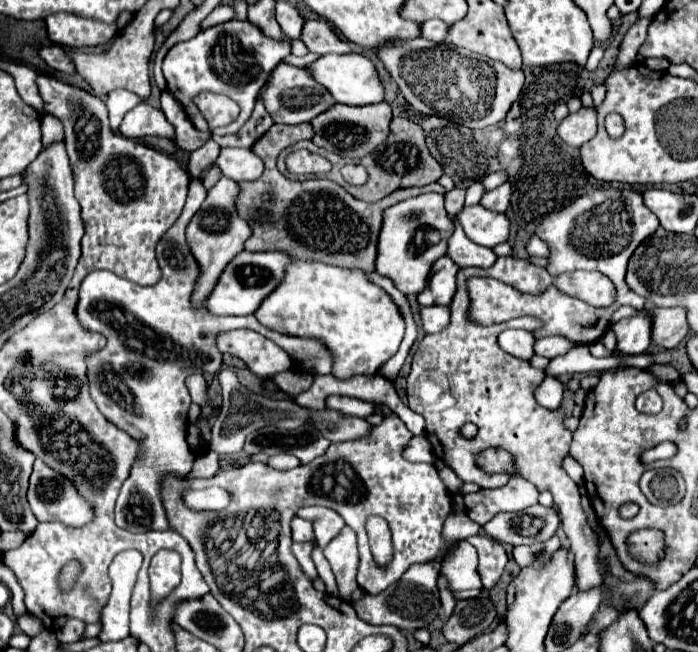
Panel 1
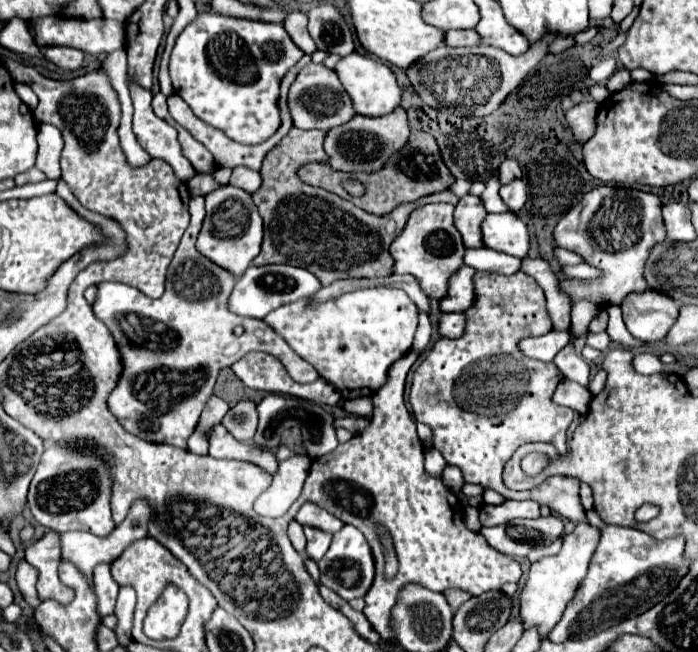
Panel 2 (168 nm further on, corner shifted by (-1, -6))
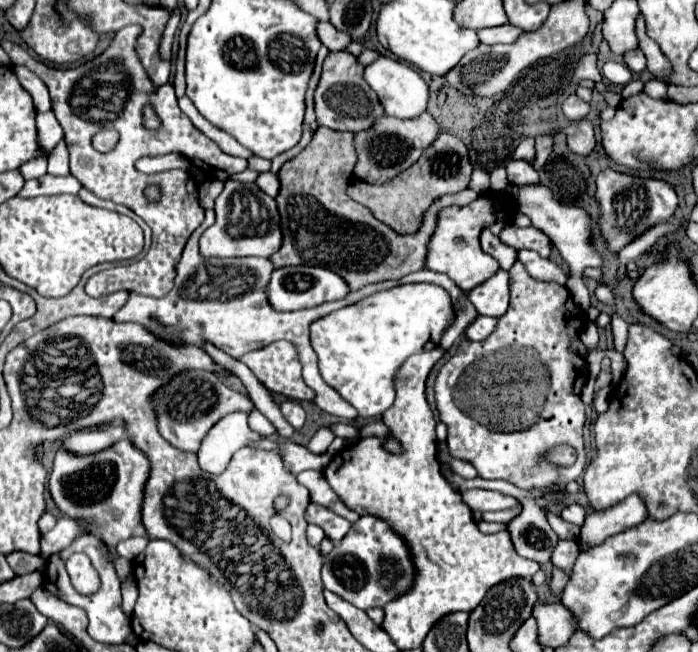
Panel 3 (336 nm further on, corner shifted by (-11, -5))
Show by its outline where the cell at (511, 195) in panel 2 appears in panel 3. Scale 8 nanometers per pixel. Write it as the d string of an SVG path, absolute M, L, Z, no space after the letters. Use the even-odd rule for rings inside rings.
M510 160L506 172L508 172L508 184L512 186L538 184L538 172L526 160Z

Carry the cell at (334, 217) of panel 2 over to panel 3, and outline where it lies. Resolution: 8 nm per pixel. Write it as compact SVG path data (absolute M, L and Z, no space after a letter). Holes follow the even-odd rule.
M320 126L310 144L280 168L280 192L276 196L276 204L280 212L282 246L270 256L270 260L274 268L292 264L322 266L340 274L350 290L360 290L366 284L398 280L420 270L424 262L424 242L428 242L428 234L434 230L438 210L452 204L470 204L478 198L478 194L466 188L458 194L442 196L424 212L422 224L416 232L398 234L382 224L366 206L346 196L344 186L352 180L352 168L356 164L352 138L352 132L338 132Z

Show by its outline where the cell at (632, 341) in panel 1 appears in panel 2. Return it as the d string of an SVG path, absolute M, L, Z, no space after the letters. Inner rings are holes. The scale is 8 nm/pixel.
M654 289L628 295L620 307L628 331L646 343L664 339L680 313L680 307L674 303L674 299Z

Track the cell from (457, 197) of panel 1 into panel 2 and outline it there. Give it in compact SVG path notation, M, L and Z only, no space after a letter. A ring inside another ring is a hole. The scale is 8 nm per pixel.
M464 195L460 199L460 203L456 205L454 211L454 225L460 231L464 245L470 249L476 247L484 247L482 243L482 231L480 231L480 223L486 217L486 209L482 205L482 199L476 195Z

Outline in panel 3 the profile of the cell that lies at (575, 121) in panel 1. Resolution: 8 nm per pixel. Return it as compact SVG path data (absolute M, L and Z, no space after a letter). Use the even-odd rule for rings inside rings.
M572 94L572 96L568 96L564 100L562 110L564 110L564 114L566 114L568 120L582 120L590 112L590 104L582 102L576 94Z

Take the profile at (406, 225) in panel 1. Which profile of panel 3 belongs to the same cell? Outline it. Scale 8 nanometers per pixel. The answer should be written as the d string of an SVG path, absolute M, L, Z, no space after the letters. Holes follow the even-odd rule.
M480 196L478 200L470 202L468 206L442 208L438 212L436 230L434 230L434 234L430 236L430 240L426 244L424 268L446 274L464 292L468 292L474 286L478 286L480 282L488 280L498 270L498 262L492 256L488 256L480 250L478 236L480 236L480 230L484 226L492 226L494 234L498 234L502 230L504 222L506 222L506 216L508 216L506 208L504 206L496 208L494 202L492 202L492 196L488 196L488 198Z

